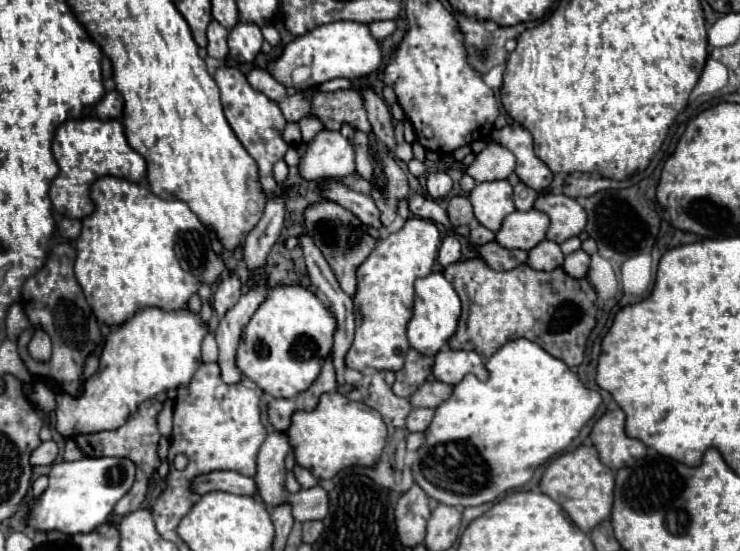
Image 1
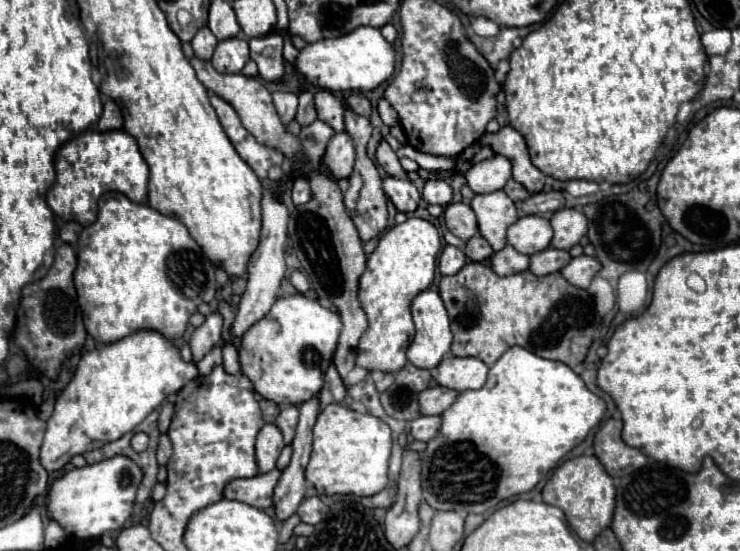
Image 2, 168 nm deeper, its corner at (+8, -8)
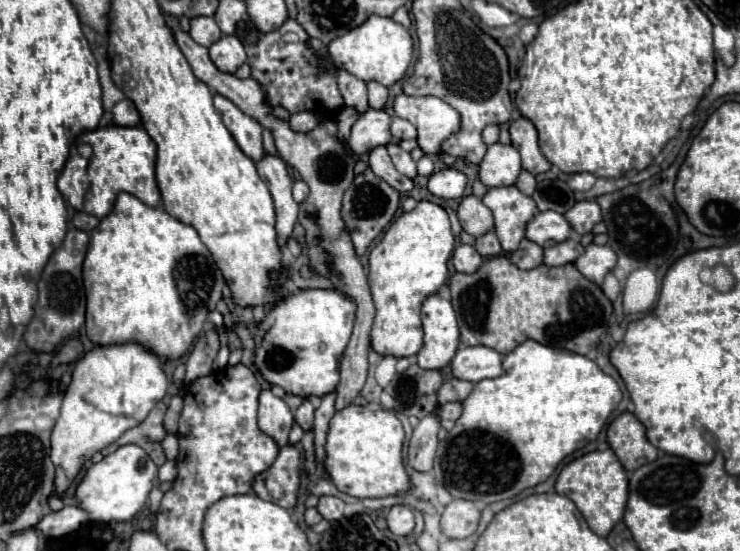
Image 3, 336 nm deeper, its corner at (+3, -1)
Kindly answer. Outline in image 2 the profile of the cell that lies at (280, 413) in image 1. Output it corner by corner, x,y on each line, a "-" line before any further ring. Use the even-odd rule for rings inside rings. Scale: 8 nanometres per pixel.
281,404
280,413
277,416
277,426
279,430
283,432
283,438
285,444
291,444
293,436
295,436
295,428
297,428
297,422
299,422
299,410
298,407
293,404

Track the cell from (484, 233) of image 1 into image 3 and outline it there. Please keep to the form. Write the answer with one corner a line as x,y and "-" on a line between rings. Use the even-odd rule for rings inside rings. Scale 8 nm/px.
488,231
486,235
478,237
476,243
474,243
474,249
476,249
482,257
494,257
494,255
500,255
500,253
502,253
502,245
500,245
500,241
496,239
494,231

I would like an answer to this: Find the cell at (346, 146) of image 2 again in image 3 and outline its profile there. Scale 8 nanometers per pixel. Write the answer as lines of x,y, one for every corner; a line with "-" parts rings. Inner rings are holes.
370,109
368,113
360,115
358,121
352,125
348,147
352,153
362,155
378,145
388,145
392,141
394,139
390,135
390,115
384,111

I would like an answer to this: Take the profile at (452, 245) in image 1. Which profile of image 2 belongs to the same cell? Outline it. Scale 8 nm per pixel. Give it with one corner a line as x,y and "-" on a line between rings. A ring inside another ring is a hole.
445,246
439,256
439,272
443,276
457,274
465,266
465,262
467,262
467,258
465,258
463,250
459,250
455,246

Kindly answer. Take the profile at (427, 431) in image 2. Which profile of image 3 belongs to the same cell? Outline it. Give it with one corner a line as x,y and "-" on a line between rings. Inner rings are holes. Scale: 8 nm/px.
444,403
442,407
438,407
440,425
450,431
450,429
454,427
456,419
460,417
460,413
462,413
462,405
460,405
460,403

